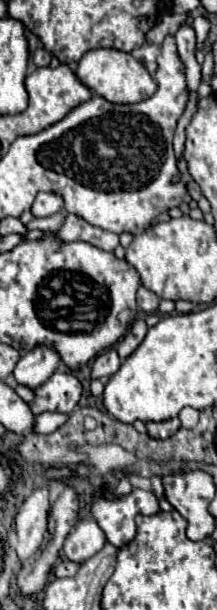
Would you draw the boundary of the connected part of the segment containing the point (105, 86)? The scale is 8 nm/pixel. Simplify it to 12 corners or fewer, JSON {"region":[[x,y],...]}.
{"region":[[89,50],[77,78],[115,104],[151,98],[147,68],[121,50]]}

